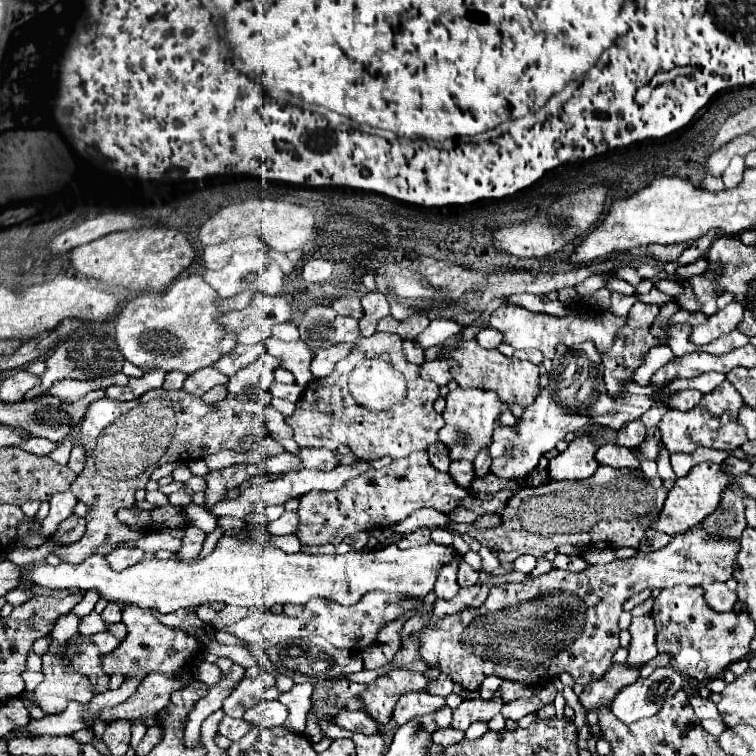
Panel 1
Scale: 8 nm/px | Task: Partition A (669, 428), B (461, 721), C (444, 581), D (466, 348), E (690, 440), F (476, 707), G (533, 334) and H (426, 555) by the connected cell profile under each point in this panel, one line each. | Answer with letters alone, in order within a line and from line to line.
A E
B F
C
D
G
H

